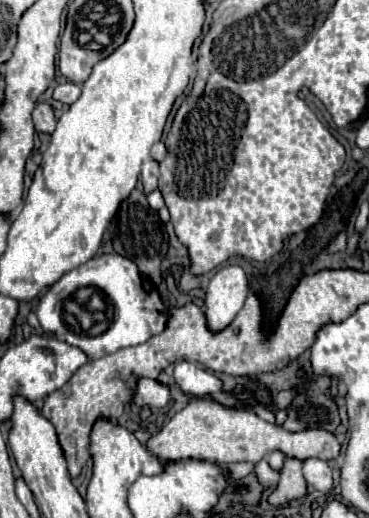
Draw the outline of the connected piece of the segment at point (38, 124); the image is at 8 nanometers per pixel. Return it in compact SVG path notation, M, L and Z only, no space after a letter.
M40 102L32 114L32 120L34 120L34 128L36 132L42 132L42 134L52 134L54 128L56 128L56 118L54 118L54 112L48 104Z

